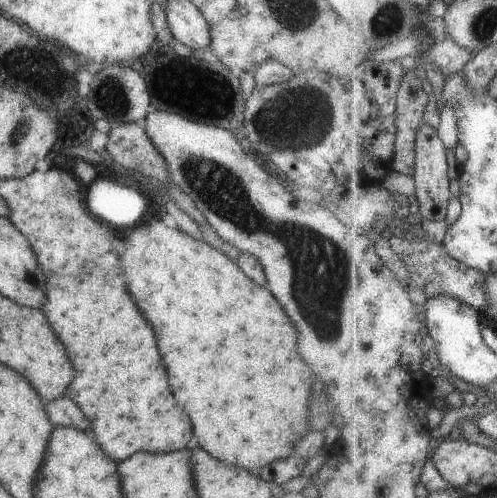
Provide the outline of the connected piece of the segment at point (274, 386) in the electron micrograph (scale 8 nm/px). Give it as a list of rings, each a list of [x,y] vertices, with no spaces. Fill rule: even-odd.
[[[146,216],[146,218],[144,218],[142,224],[130,228],[124,234],[124,250],[120,252],[120,258],[122,258],[126,284],[128,284],[126,288],[132,296],[132,300],[134,300],[134,304],[138,304],[138,308],[144,312],[146,320],[150,320],[150,324],[154,328],[154,334],[156,334],[156,340],[158,340],[158,350],[162,354],[164,366],[168,368],[166,372],[170,376],[170,390],[176,396],[178,406],[182,410],[186,410],[186,414],[192,418],[192,428],[194,428],[194,436],[198,438],[198,444],[219,461],[247,469],[252,473],[258,472],[262,467],[272,464],[275,460],[292,455],[298,441],[306,436],[308,430],[310,430],[308,428],[308,416],[306,416],[306,412],[308,412],[306,404],[308,404],[308,396],[310,396],[312,370],[298,354],[298,348],[296,348],[298,334],[296,334],[296,328],[292,326],[290,318],[284,314],[282,306],[268,292],[267,287],[260,288],[256,282],[252,282],[248,276],[244,276],[244,272],[222,251],[204,243],[202,240],[194,239],[179,228],[168,227],[156,216]]]

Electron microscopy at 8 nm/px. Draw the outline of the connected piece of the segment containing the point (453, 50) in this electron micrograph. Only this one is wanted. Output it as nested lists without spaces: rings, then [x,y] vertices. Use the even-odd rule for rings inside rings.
[[[448,37],[448,40],[436,43],[416,60],[418,64],[424,66],[427,62],[439,66],[446,80],[463,71],[476,54],[478,53],[473,53],[470,49],[460,46],[454,39]]]

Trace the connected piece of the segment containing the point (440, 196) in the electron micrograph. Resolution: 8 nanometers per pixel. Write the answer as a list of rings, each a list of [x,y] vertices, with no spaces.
[[[424,124],[421,126],[417,140],[417,173],[416,178],[416,197],[421,206],[421,213],[426,220],[442,221],[448,218],[448,206],[452,200],[452,178],[450,178],[450,162],[448,162],[448,147],[445,140],[442,140],[439,128]]]

